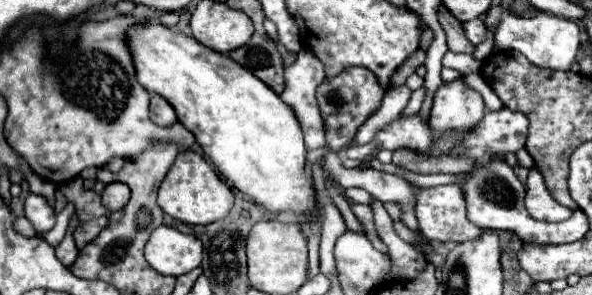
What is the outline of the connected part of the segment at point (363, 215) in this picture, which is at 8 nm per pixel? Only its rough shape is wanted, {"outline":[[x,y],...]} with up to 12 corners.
{"outline":[[351,205],[353,215],[363,225],[367,237],[381,253],[387,247],[377,237],[373,211],[369,205]]}

